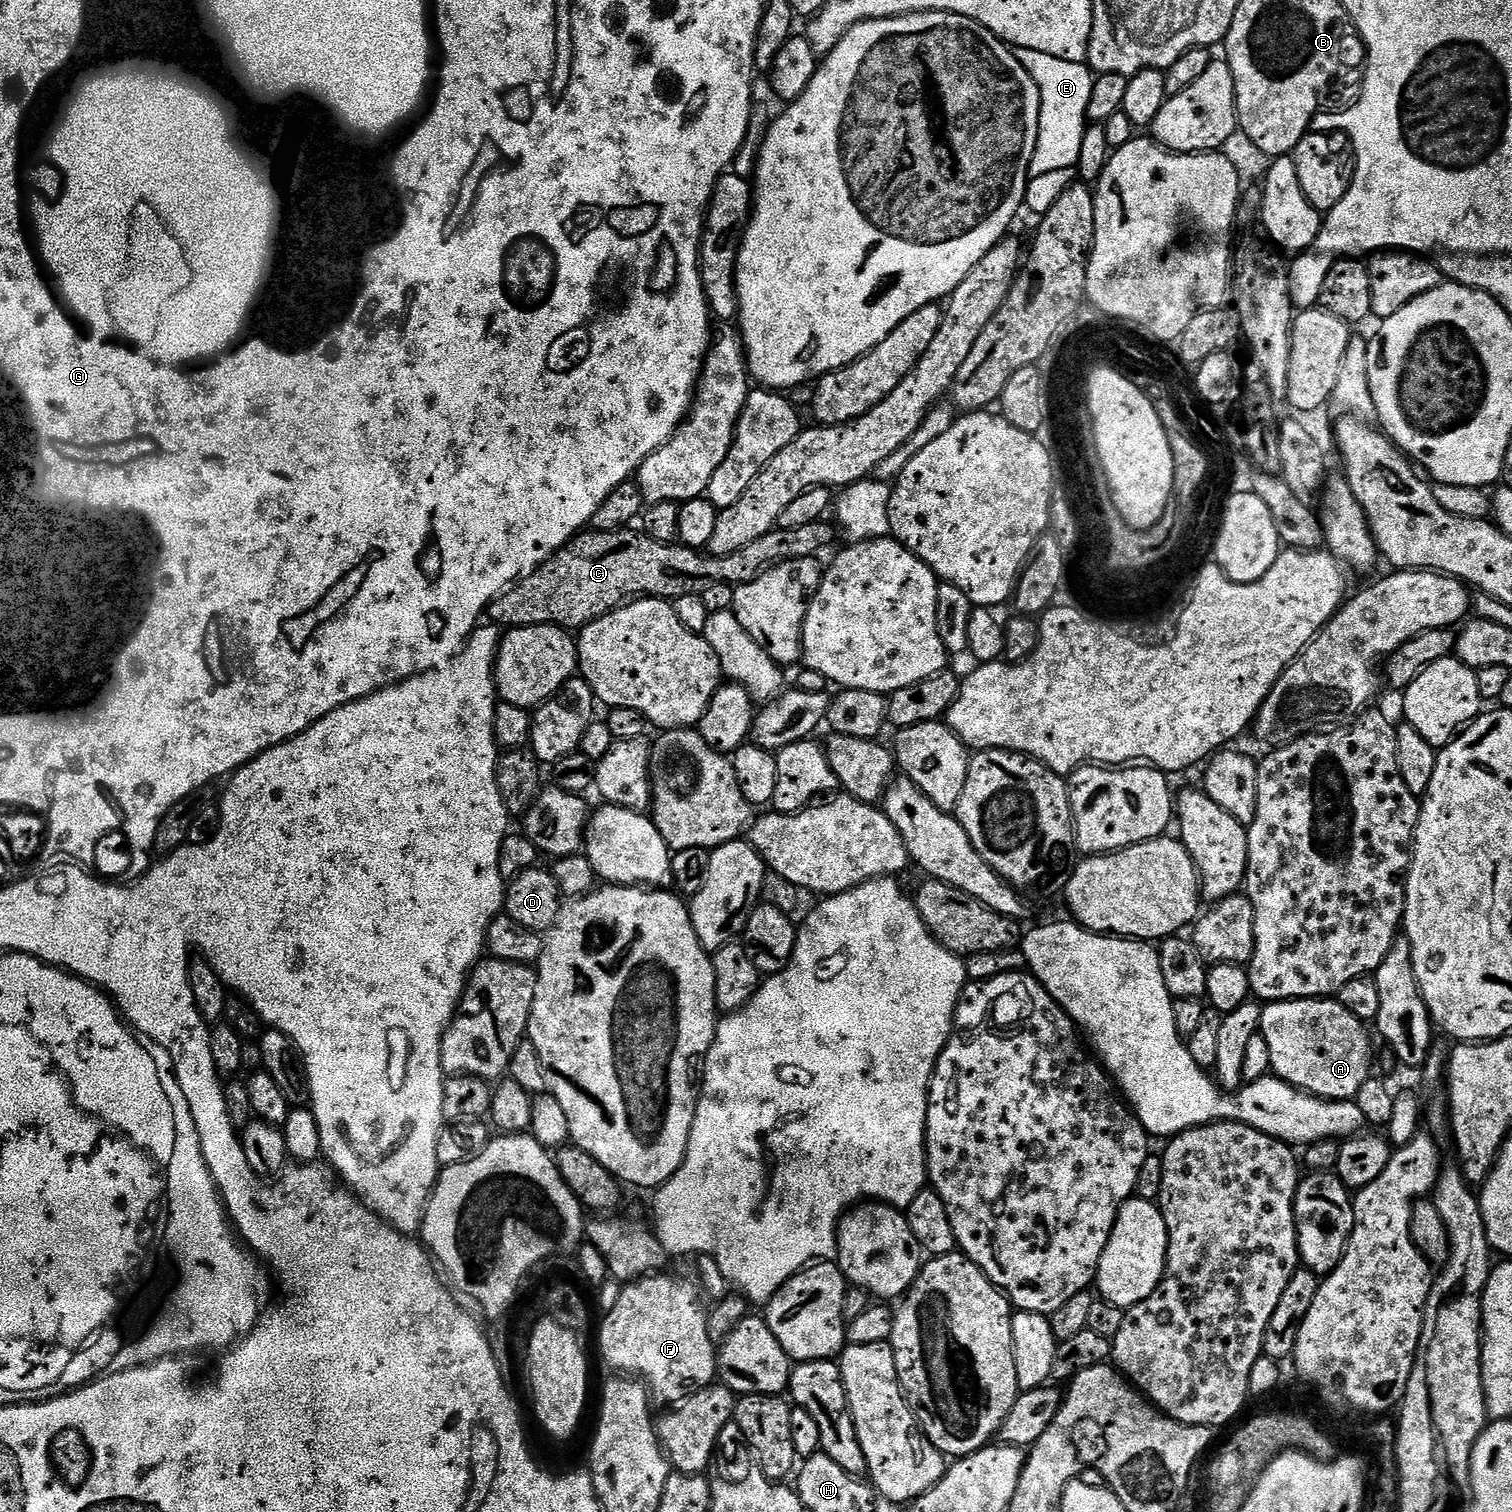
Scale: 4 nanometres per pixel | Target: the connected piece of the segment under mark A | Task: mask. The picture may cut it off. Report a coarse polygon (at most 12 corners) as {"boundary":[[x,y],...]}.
{"boundary":[[1336,998],[1273,1000],[1271,1075],[1355,1100],[1373,1075],[1365,1021]]}

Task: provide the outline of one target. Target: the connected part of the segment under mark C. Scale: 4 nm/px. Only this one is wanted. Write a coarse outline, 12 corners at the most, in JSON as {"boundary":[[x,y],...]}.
{"boundary":[[827,519],[714,556],[643,531],[585,530],[486,616],[579,630],[819,557]]}

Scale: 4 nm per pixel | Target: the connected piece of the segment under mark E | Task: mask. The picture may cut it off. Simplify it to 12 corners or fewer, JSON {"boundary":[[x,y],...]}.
{"boundary":[[1013,52],[1040,96],[1029,177],[1075,166],[1095,80],[1087,63]]}

